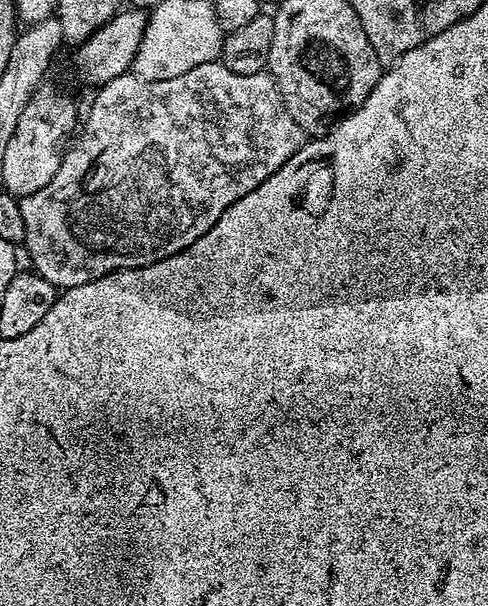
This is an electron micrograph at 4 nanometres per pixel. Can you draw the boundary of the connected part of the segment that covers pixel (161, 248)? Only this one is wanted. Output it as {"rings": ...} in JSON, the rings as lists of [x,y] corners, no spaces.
{"rings":[[[220,62],[195,66],[195,70],[187,70],[187,74],[179,74],[179,78],[170,80],[144,80],[132,74],[115,78],[111,82],[100,85],[96,89],[97,97],[89,108],[89,117],[85,120],[85,129],[73,149],[66,151],[61,157],[58,172],[51,182],[47,182],[41,190],[30,196],[20,197],[23,210],[23,226],[25,227],[24,251],[29,251],[33,259],[32,271],[38,276],[47,278],[58,290],[72,290],[75,286],[83,286],[95,278],[105,276],[109,272],[121,272],[125,268],[142,268],[148,264],[159,262],[171,254],[179,254],[191,242],[203,238],[219,218],[243,194],[251,194],[255,186],[267,182],[279,166],[283,166],[307,142],[307,135],[291,114],[284,108],[284,102],[277,90],[277,84],[268,71],[259,74],[235,74],[235,70],[227,70]]]}

